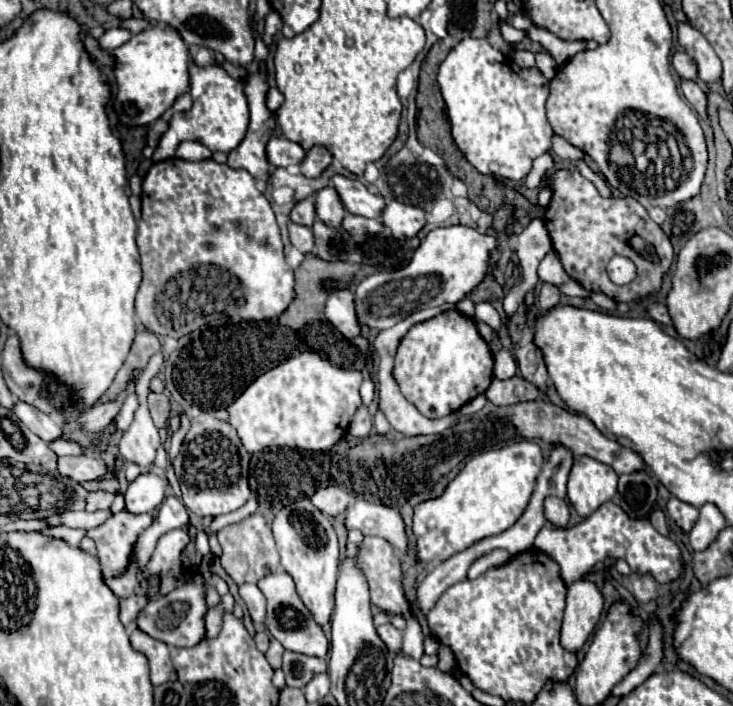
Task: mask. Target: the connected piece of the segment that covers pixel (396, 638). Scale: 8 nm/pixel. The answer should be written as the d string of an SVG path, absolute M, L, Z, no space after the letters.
M386 623L386 625L380 625L378 629L378 635L380 635L380 639L386 643L386 647L390 649L390 651L400 651L400 647L402 647L402 631L398 631L392 623Z

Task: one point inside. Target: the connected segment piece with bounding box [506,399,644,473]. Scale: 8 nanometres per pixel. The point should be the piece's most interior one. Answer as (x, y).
(539, 419)

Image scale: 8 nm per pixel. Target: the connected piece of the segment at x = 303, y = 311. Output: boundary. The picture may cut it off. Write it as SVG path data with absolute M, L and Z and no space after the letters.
M308 253L304 257L304 261L300 263L300 267L294 271L294 291L296 297L294 301L288 305L288 309L278 317L278 323L282 323L282 327L290 327L290 329L300 329L310 321L318 321L322 319L322 309L324 309L324 301L328 299L328 295L336 289L348 287L348 283L352 281L354 273L358 271L356 263L344 263L344 261L336 261L336 263L328 263L318 259L316 255Z

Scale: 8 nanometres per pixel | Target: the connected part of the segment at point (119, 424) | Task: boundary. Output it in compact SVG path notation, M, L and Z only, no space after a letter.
M130 394L123 403L118 415L115 418L116 427L118 430L125 431L130 426L138 405L139 403L136 394Z

